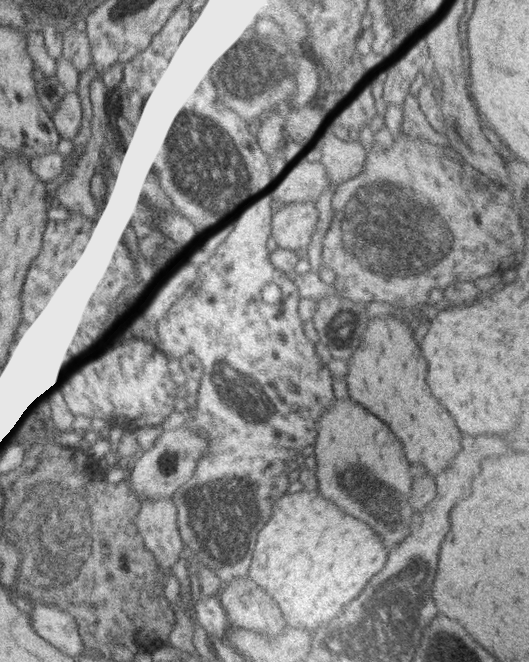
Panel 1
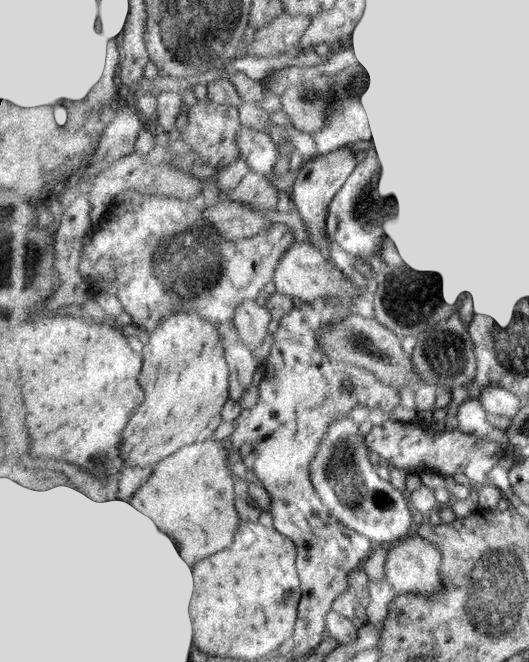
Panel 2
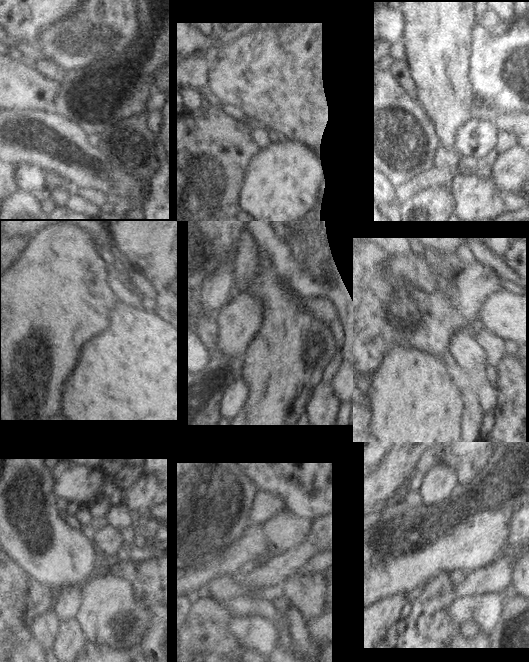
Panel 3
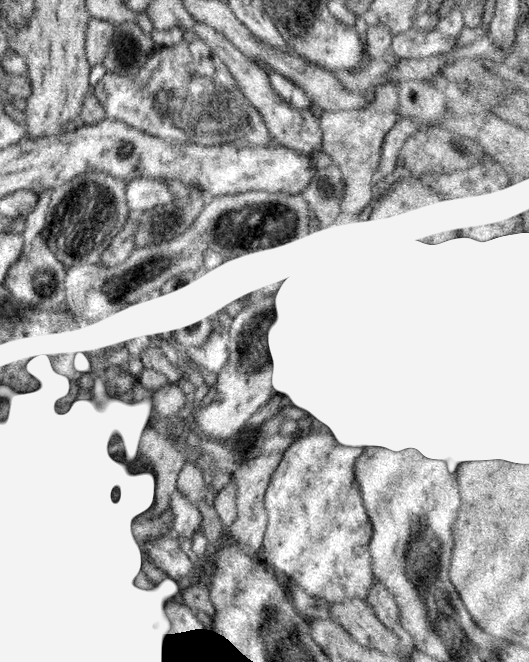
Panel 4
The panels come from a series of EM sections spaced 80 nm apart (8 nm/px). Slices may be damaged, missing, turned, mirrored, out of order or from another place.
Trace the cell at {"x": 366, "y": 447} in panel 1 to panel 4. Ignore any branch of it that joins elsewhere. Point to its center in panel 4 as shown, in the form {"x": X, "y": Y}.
{"x": 408, "y": 479}

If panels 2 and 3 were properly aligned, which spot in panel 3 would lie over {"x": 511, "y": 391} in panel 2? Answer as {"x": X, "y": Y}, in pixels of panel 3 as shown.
{"x": 396, "y": 182}

